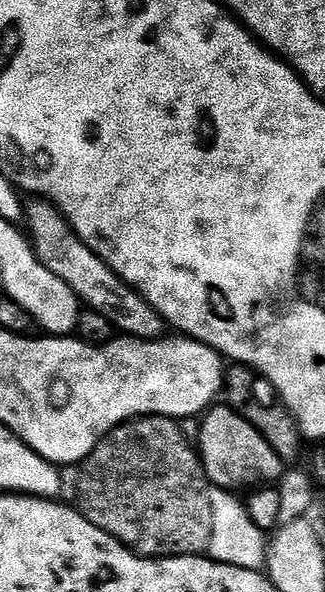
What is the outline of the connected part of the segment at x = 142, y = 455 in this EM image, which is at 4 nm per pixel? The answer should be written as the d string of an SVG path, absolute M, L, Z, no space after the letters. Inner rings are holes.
M138 416L117 428L112 428L101 441L91 450L91 454L81 461L75 476L75 504L81 513L99 530L111 534L124 548L130 548L138 556L164 558L167 556L199 556L208 553L211 542L211 485L205 467L201 464L198 449L183 434L180 423L172 416Z

